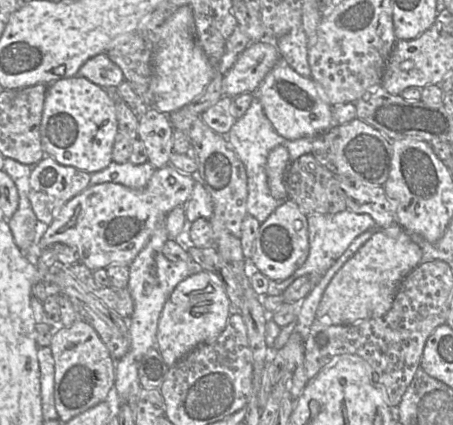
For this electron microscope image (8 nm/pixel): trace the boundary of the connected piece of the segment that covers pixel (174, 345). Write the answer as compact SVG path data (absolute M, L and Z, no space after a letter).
M202 270L178 283L162 309L156 334L156 347L167 366L175 365L198 345L216 339L231 312L231 302L213 273Z

